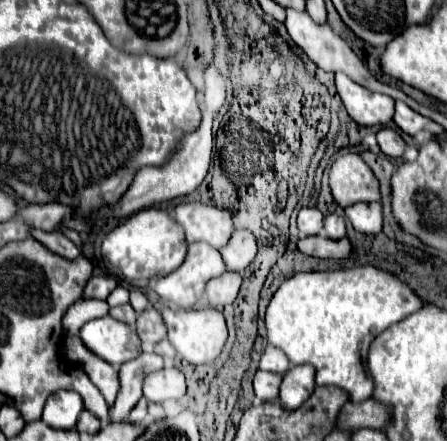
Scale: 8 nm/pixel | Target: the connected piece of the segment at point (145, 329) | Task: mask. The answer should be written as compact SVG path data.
M147 308L137 318L137 336L141 338L145 350L151 350L155 344L159 344L167 336L165 322L155 308Z

